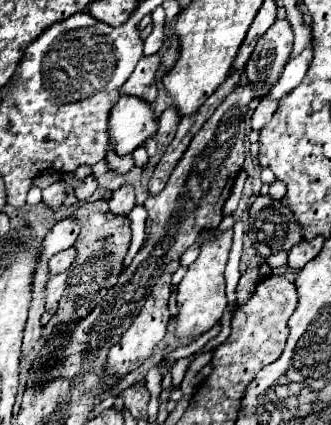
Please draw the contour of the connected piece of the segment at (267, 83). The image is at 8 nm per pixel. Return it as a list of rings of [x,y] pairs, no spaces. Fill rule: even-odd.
[[[285,18],[277,20],[257,40],[257,46],[251,52],[251,58],[245,68],[249,82],[263,84],[263,88],[257,92],[257,96],[267,94],[267,90],[277,82],[277,78],[281,76],[281,72],[287,64],[291,46],[293,46],[293,30]]]

